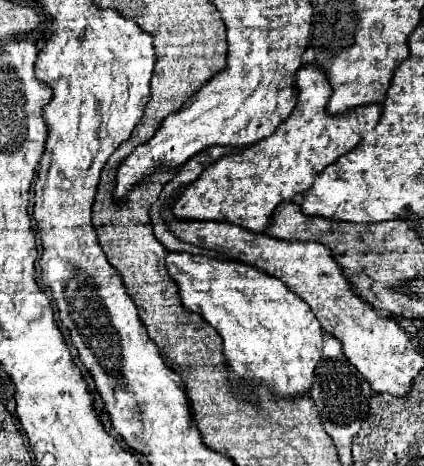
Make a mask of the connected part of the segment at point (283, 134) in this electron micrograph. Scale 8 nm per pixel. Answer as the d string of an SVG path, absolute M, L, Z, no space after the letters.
M302 66L296 72L296 88L298 104L274 134L252 144L244 152L222 156L210 164L198 180L184 188L172 206L178 220L220 220L246 230L266 230L280 202L310 188L318 172L334 164L342 154L348 154L380 120L382 108L378 104L358 106L344 114L330 116L326 104L332 88L324 72L316 66Z

